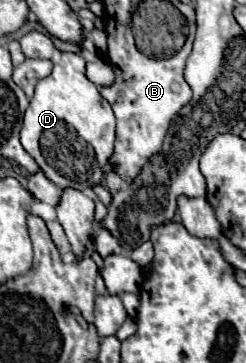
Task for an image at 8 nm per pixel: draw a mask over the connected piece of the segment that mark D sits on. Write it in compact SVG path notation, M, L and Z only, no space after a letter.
M61 53L61 63L53 67L53 73L45 79L39 79L35 85L35 95L25 111L25 121L21 129L21 145L25 151L37 161L37 165L45 171L45 175L59 187L73 189L89 189L103 179L103 167L113 151L115 141L115 115L111 105L99 95L97 85L93 85L85 77L85 57L79 53Z

